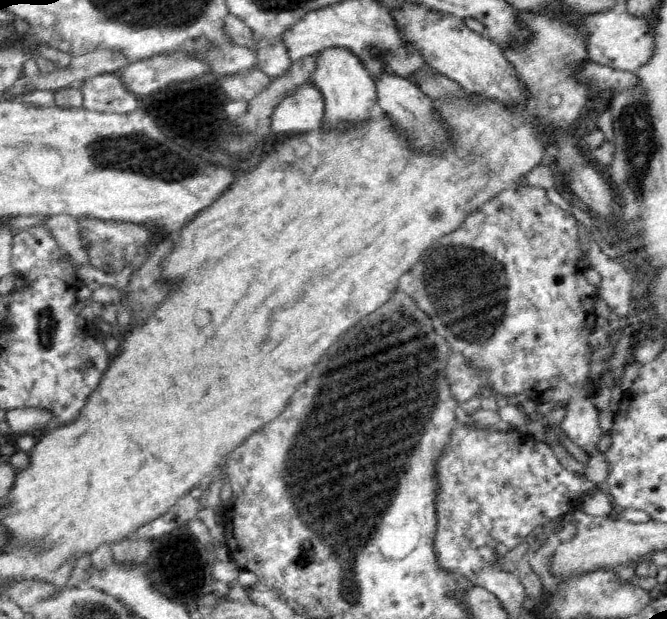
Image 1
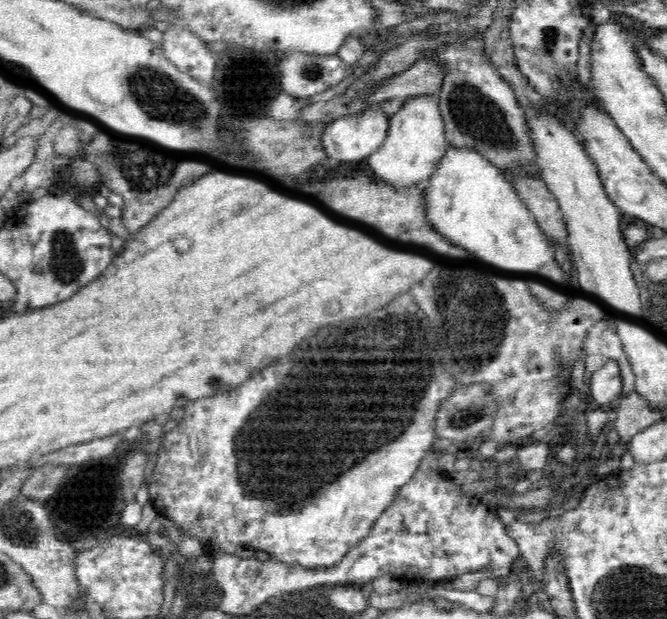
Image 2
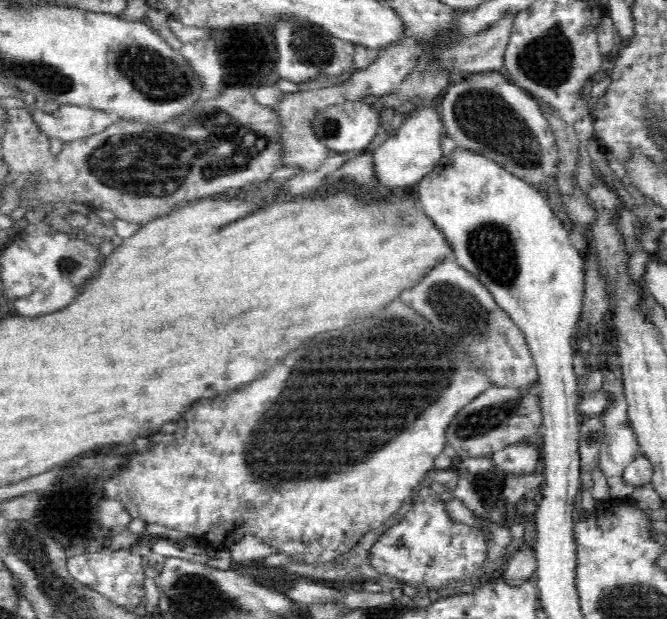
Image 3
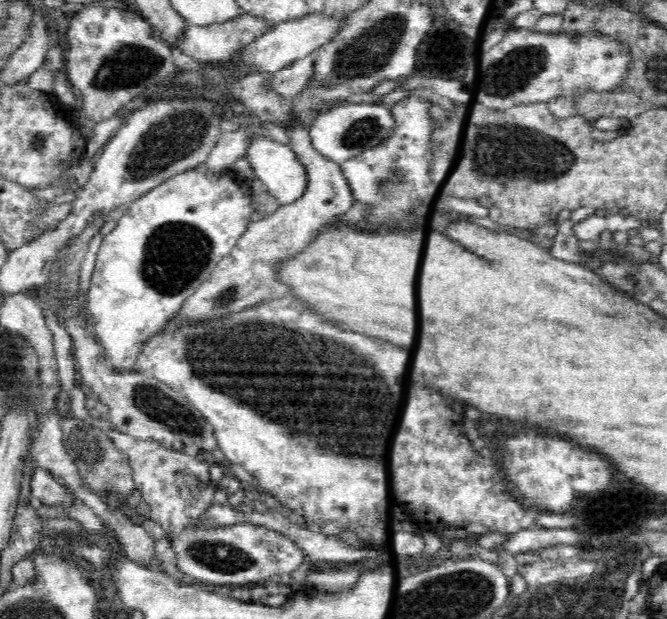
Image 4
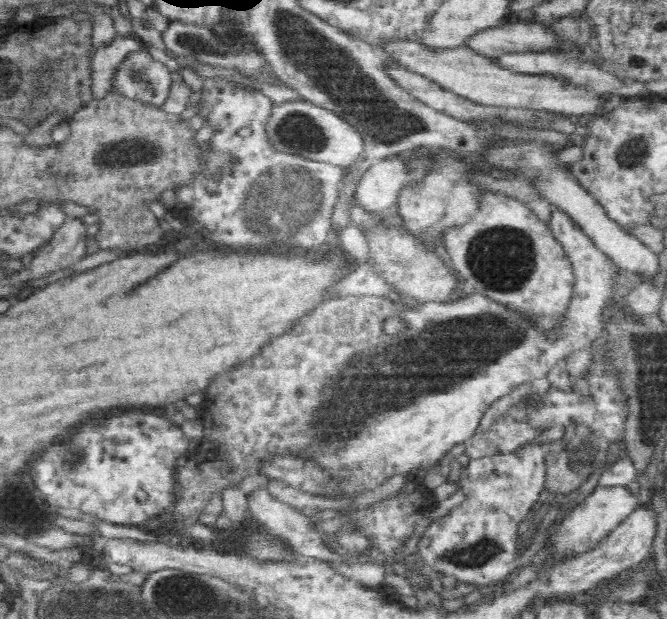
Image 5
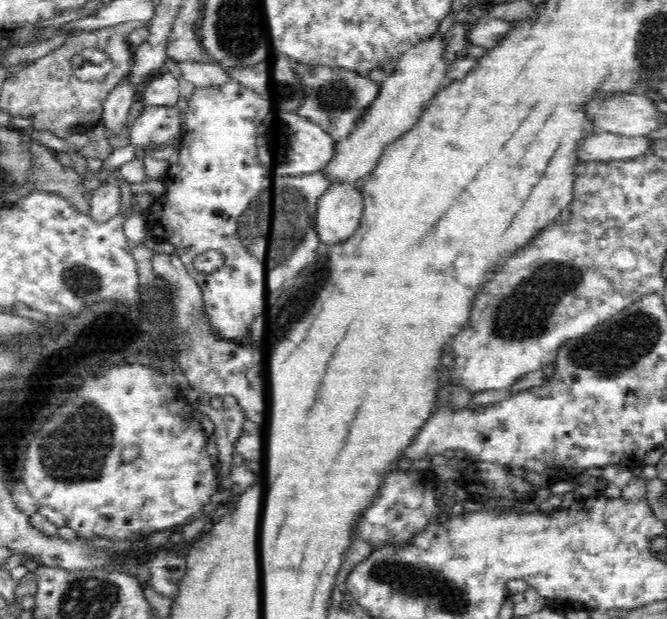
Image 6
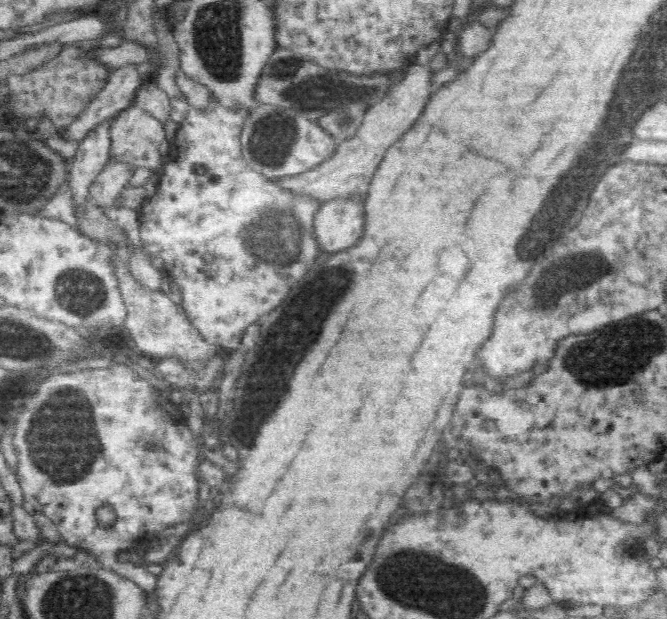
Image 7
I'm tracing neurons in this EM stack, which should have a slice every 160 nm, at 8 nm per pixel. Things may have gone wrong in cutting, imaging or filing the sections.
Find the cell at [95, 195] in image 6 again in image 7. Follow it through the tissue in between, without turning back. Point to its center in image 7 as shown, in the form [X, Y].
[107, 187]

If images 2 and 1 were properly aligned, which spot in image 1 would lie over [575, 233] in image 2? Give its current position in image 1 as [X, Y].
[532, 136]

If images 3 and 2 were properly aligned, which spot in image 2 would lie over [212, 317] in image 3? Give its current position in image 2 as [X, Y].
[216, 307]

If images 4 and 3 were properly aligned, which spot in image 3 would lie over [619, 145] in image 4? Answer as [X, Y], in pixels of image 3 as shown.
[39, 146]

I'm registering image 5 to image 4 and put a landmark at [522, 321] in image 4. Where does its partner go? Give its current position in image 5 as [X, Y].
[134, 323]

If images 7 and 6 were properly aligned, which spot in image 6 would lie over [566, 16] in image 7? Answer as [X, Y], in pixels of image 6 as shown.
[559, 17]

